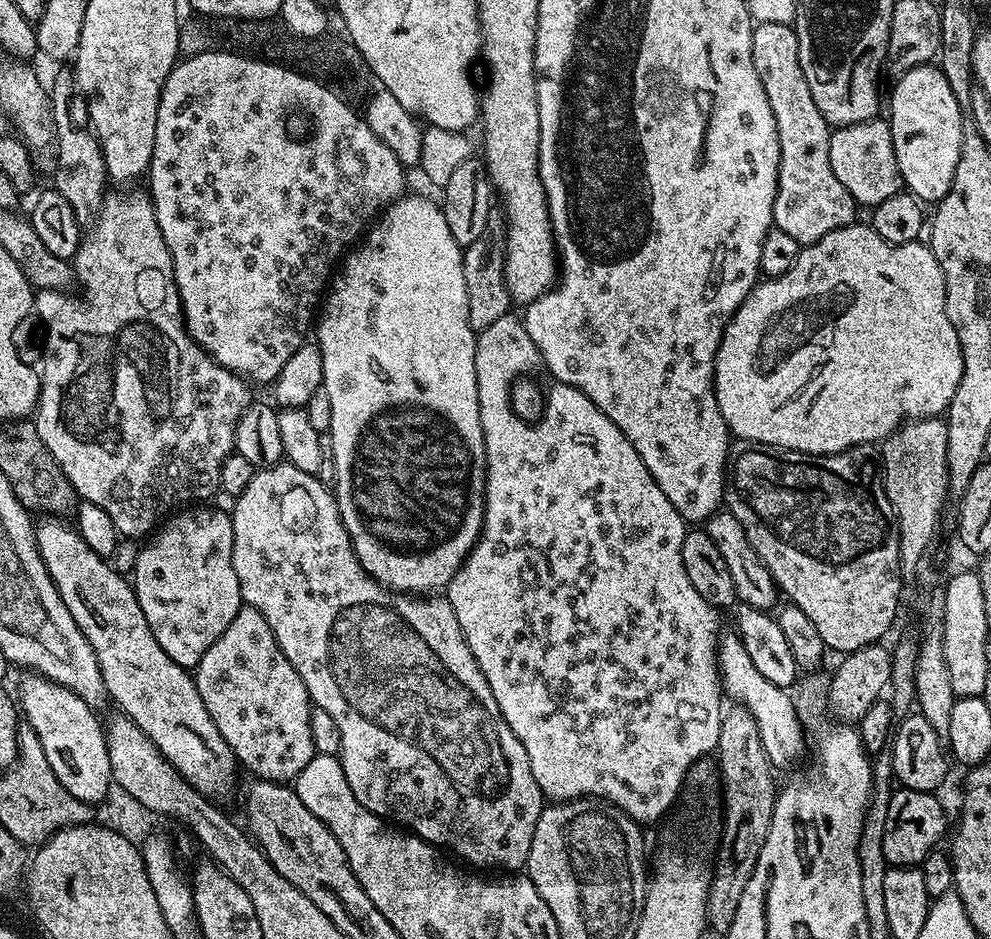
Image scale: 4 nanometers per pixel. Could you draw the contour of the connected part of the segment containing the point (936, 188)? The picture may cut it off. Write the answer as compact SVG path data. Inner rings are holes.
M935 63L918 66L902 74L895 83L892 101L889 104L887 101L886 104L886 119L894 138L894 158L898 162L903 187L921 202L938 202L950 190L954 182L954 172L958 170L958 158L962 154L964 141L965 109L961 108L958 98L954 98L954 90L950 90L946 74Z

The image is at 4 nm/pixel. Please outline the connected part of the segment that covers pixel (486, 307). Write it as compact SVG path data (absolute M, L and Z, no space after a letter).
M494 210L488 216L486 226L478 238L464 253L464 277L466 278L466 298L468 299L468 321L473 332L479 334L486 326L498 322L498 318L509 315L514 301L504 277L504 251L508 248L508 225L503 211Z

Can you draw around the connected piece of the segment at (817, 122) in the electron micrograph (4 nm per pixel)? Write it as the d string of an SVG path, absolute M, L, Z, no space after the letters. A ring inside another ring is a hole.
M782 22L756 24L752 29L752 53L754 70L758 70L758 78L762 78L762 86L766 90L766 98L770 98L770 110L774 110L774 122L778 126L780 165L772 222L778 230L786 230L786 234L792 235L794 242L807 246L853 223L857 219L858 205L830 167L833 129L826 118L822 118L822 110L818 110L810 95L806 74L802 74L795 27Z

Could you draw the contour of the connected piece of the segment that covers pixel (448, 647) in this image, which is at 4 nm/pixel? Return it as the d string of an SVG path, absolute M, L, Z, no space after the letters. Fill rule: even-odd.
M281 462L272 468L255 471L250 486L240 496L235 497L233 504L236 505L230 508L234 526L232 565L234 574L238 574L241 601L247 607L258 610L258 614L262 614L266 622L270 622L270 630L274 630L274 638L282 654L286 654L290 666L294 666L294 670L306 686L308 699L315 707L326 710L330 718L334 718L340 735L338 759L346 774L346 782L350 782L350 790L354 790L354 798L358 798L358 802L362 802L366 810L403 826L411 835L421 836L423 840L436 845L437 848L447 850L453 857L465 856L469 860L467 861L469 865L477 864L477 866L472 865L477 869L523 869L528 862L530 842L534 838L534 826L546 807L546 797L530 770L530 758L526 758L526 746L518 742L514 730L510 730L506 718L502 718L502 710L498 710L498 702L494 702L494 694L490 694L490 682L486 682L462 634L462 626L458 626L458 618L454 618L454 610L450 602L440 594L432 594L427 598L401 594L377 582L358 562L356 551L350 542L350 534L342 522L336 497L330 491L329 485L311 472L298 470L298 466Z

